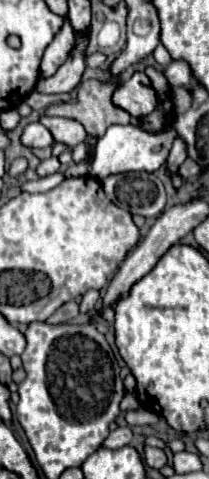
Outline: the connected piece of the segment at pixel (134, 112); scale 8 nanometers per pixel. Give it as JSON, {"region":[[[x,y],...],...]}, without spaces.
{"region":[[[134,72],[130,80],[122,82],[114,90],[112,102],[130,116],[144,118],[156,108],[156,92],[144,72]]]}

